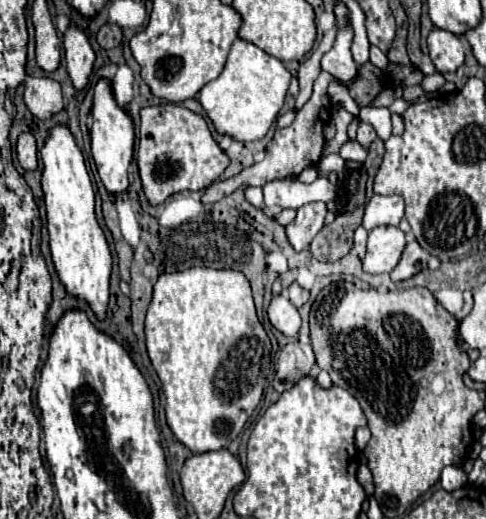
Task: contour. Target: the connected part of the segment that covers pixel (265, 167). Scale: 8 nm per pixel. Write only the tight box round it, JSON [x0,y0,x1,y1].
[202,71,330,203]

